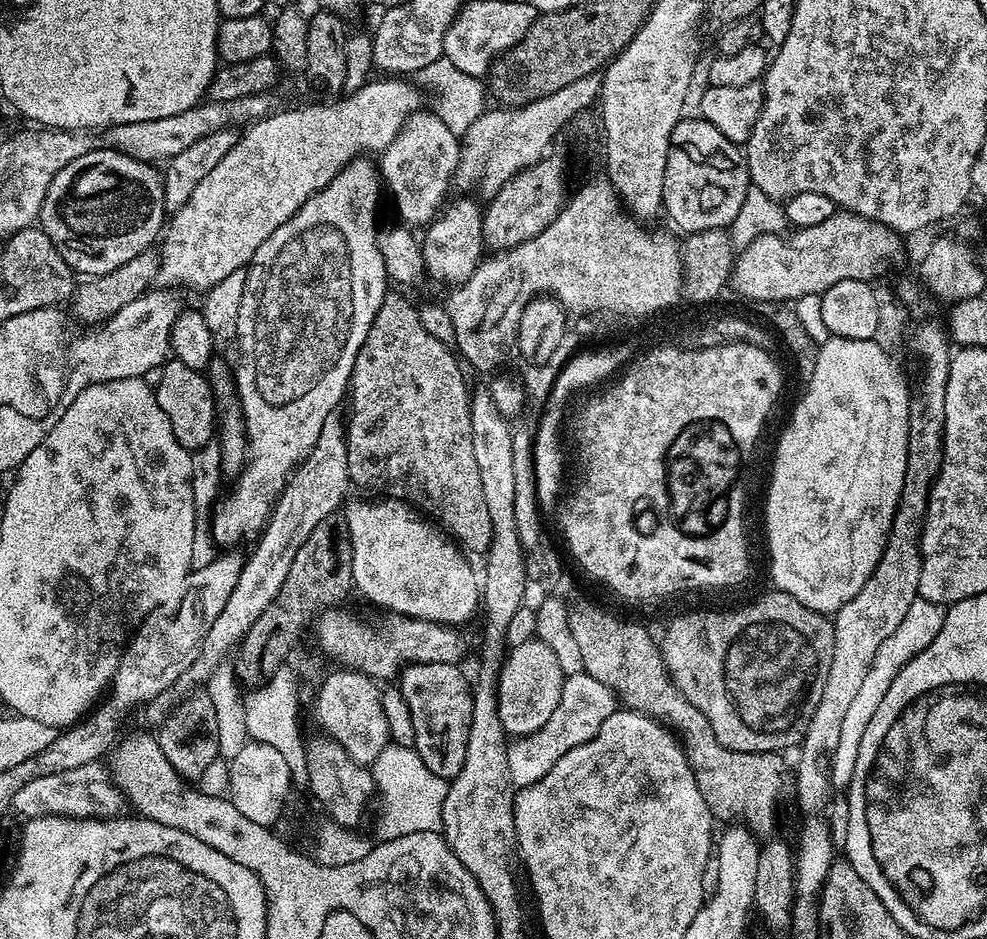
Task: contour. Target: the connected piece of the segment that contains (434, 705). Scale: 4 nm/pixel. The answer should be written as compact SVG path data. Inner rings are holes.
M420 662L409 664L399 669L400 675L400 700L403 707L412 704L412 709L406 712L407 719L416 716L416 729L410 732L411 737L420 736L420 748L415 751L422 763L430 760L430 774L440 777L441 780L451 781L462 770L464 759L450 748L450 740L456 740L456 728L450 722L450 726L444 726L440 722L440 712L454 712L454 692L444 692L444 680L434 680L434 662Z

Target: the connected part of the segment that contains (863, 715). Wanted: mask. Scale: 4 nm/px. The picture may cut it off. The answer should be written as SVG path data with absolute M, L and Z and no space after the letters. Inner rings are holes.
M918 598L907 608L906 615L896 630L878 646L871 667L866 670L866 675L858 686L857 694L854 694L850 706L846 706L846 714L842 717L842 728L838 730L838 746L832 755L830 769L830 780L835 787L837 784L840 790L847 789L848 783L852 781L854 762L858 754L858 746L862 742L862 734L866 734L866 728L871 726L870 718L874 718L874 710L878 710L890 682L906 662L912 660L937 637L942 625L944 625L943 607Z

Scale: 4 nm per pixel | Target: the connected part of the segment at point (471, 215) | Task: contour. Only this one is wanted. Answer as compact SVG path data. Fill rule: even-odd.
M460 198L452 201L444 210L442 217L430 226L428 241L421 245L424 272L434 281L447 286L455 286L466 280L483 259L482 231L483 209L468 200Z

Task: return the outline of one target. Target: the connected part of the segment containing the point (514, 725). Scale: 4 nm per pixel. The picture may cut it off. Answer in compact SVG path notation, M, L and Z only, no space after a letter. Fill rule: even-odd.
M540 639L524 640L507 649L500 676L497 678L496 692L496 713L507 735L520 737L538 729L541 724L541 719L536 716L538 706L546 698L548 679L556 670L558 671L558 663L555 655Z

